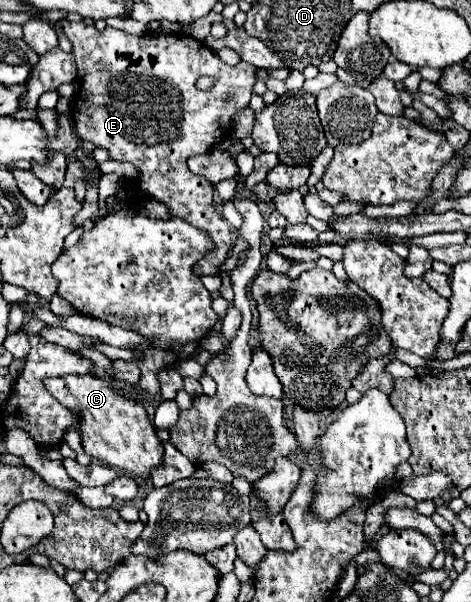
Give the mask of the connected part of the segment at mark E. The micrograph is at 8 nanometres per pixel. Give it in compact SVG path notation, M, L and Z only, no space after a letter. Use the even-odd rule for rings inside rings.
M62 19L58 23L64 35L74 45L72 55L78 65L78 77L82 77L82 83L78 87L74 107L72 107L76 133L84 141L90 141L96 147L104 147L110 153L110 159L120 163L132 163L138 169L138 177L134 183L140 195L146 195L164 203L172 217L180 217L196 227L206 229L212 235L212 239L216 241L216 249L204 259L206 269L212 269L224 263L232 247L230 225L214 209L212 183L204 177L192 175L192 171L186 167L186 159L192 155L208 153L212 147L226 141L232 135L234 115L246 109L250 103L252 87L258 81L258 75L256 75L258 67L246 61L240 61L236 65L226 65L214 49L210 49L208 45L204 45L202 41L190 35L146 31L144 35L136 37L126 31L114 29L110 25L98 31L92 25L74 23L68 19ZM200 77L212 77L216 79L216 83L210 89L202 91L196 87L196 81Z

